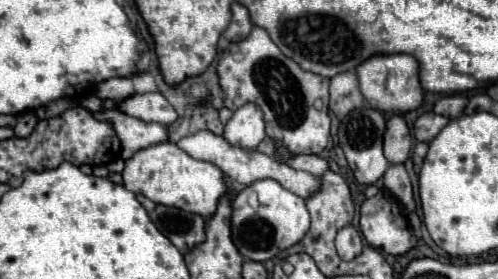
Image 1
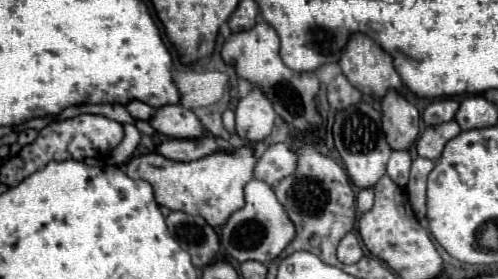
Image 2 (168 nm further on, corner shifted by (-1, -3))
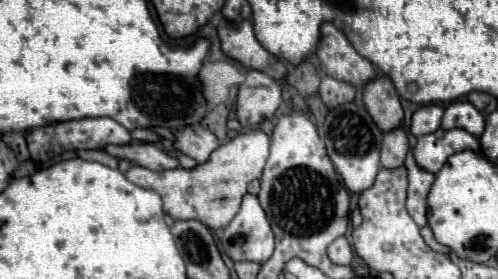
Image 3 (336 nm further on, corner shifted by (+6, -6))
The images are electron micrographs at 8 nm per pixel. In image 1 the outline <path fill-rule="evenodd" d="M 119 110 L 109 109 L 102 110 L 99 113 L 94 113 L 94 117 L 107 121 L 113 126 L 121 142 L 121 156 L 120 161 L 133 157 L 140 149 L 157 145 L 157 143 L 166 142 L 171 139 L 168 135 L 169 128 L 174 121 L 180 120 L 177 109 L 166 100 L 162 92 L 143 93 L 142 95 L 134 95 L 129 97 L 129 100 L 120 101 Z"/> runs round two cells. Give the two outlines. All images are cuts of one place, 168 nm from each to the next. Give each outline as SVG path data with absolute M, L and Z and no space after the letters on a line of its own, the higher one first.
M162 92L143 93L134 95L129 100L120 101L119 111L135 119L142 121L159 123L168 128L174 121L180 120L177 109L166 100Z
M116 109L96 112L94 117L101 121L107 121L113 126L120 138L120 161L122 162L133 157L140 149L171 139L171 136L168 135L170 129L167 126L135 119L135 117L130 117Z

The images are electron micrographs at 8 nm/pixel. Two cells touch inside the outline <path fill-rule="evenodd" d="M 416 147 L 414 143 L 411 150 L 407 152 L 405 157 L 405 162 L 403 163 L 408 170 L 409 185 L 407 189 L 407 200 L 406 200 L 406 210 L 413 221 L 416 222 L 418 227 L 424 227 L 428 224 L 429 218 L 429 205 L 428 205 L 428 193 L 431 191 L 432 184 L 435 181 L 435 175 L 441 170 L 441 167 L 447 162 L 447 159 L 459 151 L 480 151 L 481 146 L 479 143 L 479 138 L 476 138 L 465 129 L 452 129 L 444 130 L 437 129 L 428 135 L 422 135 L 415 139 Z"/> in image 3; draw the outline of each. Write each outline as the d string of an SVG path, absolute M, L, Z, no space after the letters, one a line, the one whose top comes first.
M437 129L428 135L415 139L411 147L416 164L420 169L437 175L447 159L459 151L480 151L479 138L465 129L444 130Z
M411 150L407 152L403 164L406 166L406 170L408 170L409 177L406 210L408 210L410 217L412 217L418 227L424 227L429 225L429 205L427 198L432 184L434 184L435 175L427 173L427 171L418 167Z

